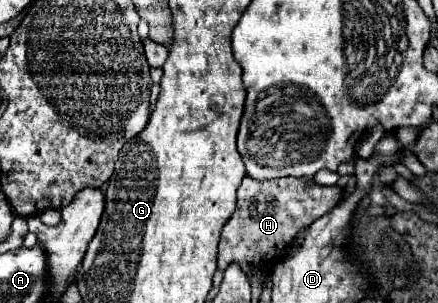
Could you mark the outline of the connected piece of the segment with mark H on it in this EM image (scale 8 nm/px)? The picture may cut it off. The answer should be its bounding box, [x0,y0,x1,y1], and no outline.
[219,176,339,274]

